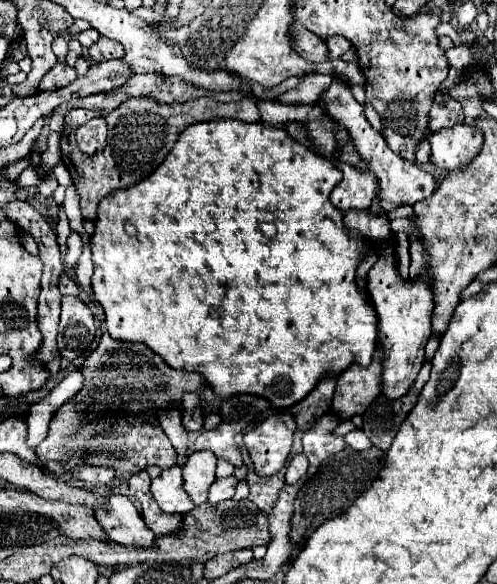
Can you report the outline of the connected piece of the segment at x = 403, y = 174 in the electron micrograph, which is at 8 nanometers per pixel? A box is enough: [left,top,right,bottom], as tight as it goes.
[321,79,435,207]

